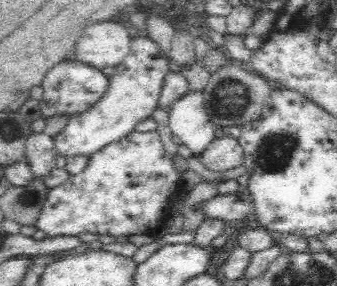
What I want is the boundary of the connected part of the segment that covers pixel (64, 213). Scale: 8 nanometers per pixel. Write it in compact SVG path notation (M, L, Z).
M156 128L145 132L134 130L90 154L87 166L79 174L70 175L63 184L49 189L34 227L47 237L75 236L82 232L116 237L155 234L167 220L172 201L183 188L182 176L177 172L173 156L163 147Z

